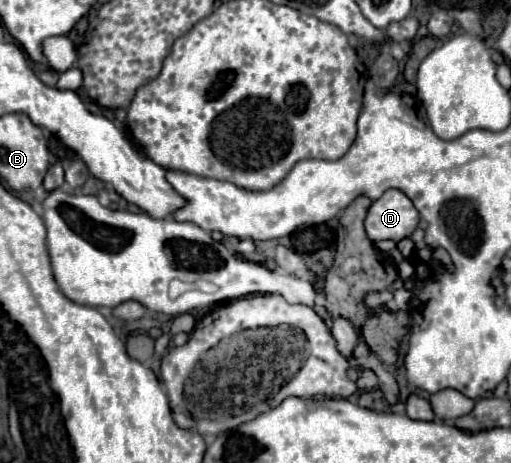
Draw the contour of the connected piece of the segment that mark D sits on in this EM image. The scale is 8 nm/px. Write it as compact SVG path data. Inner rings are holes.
M388 189L368 209L364 221L366 235L374 243L384 239L400 241L412 235L418 225L418 219L420 217L414 203L400 189Z

